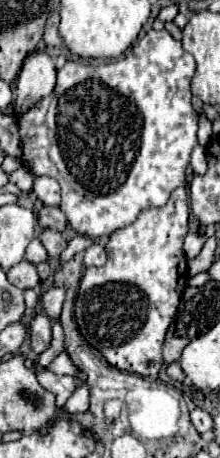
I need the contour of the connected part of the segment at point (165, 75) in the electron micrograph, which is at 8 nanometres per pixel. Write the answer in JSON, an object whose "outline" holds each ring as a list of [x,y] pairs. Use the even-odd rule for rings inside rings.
{"outline":[[[151,29],[127,53],[123,53],[121,57],[117,57],[113,61],[101,63],[101,67],[97,63],[89,63],[89,61],[83,61],[83,59],[69,59],[65,63],[65,67],[61,67],[57,71],[55,91],[49,97],[37,101],[23,115],[19,115],[17,125],[19,125],[19,133],[21,133],[21,145],[23,145],[23,163],[29,169],[29,173],[33,173],[35,177],[49,175],[49,177],[55,177],[59,181],[59,185],[61,185],[61,211],[67,215],[69,225],[77,233],[93,237],[93,239],[109,237],[117,227],[125,227],[125,225],[133,223],[133,219],[137,219],[137,215],[145,207],[165,205],[171,191],[187,183],[185,181],[185,169],[189,165],[189,153],[197,145],[197,111],[191,107],[191,89],[189,89],[193,73],[195,73],[195,61],[189,53],[183,51],[181,43],[175,41],[165,29],[161,29],[161,31]]]}

